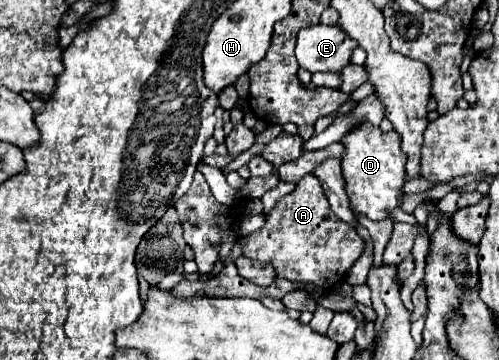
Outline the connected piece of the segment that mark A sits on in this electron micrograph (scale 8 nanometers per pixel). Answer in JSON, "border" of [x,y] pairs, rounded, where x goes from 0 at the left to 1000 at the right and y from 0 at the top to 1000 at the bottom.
{"border":[[[625,481],[605,492],[605,503],[593,508],[593,525],[565,547],[529,603],[533,619],[525,636],[473,664],[489,714],[541,731],[557,769],[593,792],[629,792],[633,808],[673,803],[733,686],[733,669],[709,642],[709,631],[673,608],[661,586],[645,514]]]}

